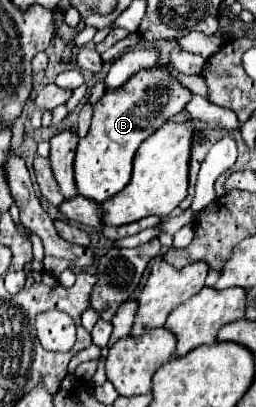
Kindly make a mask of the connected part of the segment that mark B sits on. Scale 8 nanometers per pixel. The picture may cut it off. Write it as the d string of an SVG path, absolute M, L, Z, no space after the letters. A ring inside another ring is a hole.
M168 65L140 69L122 87L106 89L106 93L94 105L88 135L78 143L74 161L78 193L98 203L104 203L106 199L120 193L132 177L132 159L142 141L158 131L174 115L182 113L190 99L192 91L170 73Z

